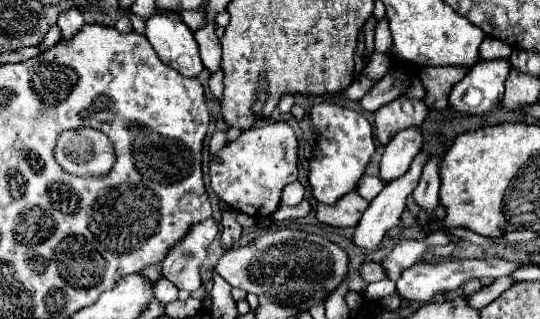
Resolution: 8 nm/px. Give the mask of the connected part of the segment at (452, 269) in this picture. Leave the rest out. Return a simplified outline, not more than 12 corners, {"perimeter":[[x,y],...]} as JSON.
{"perimeter":[[501,258],[419,260],[397,292],[429,302],[471,278],[501,278],[519,264]]}

